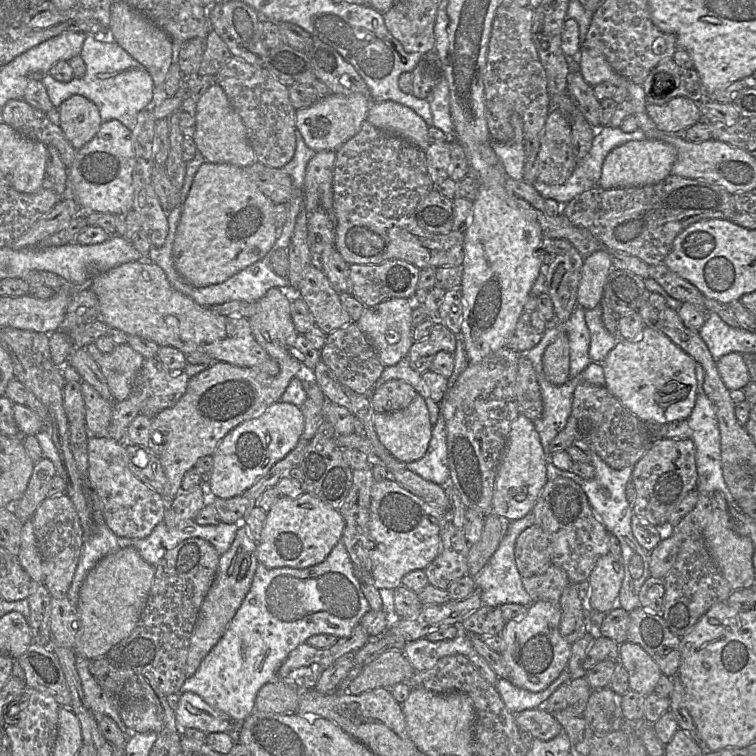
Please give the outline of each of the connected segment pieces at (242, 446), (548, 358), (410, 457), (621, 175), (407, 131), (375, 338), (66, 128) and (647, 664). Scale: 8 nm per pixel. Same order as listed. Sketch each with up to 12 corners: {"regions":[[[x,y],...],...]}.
{"regions":[[[271,404],[220,441],[210,497],[242,495],[295,448],[300,407]],[[566,334],[550,343],[542,357],[546,378],[554,385],[569,380]],[[419,394],[373,414],[380,442],[400,462],[427,451],[432,425]],[[634,140],[605,158],[604,189],[653,185],[671,175],[674,146]],[[373,102],[366,120],[425,151],[425,120],[411,108]],[[411,299],[365,307],[356,322],[384,367],[413,344]],[[83,95],[58,110],[60,127],[76,150],[102,124],[98,107]],[[620,644],[618,662],[630,690],[654,692],[662,673],[641,646]]]}

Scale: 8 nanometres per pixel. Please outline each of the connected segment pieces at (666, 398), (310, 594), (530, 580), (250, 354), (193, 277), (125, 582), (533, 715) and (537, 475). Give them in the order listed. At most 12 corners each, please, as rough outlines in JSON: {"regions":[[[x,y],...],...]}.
{"regions":[[[645,326],[602,365],[645,423],[689,418],[697,362]],[[342,540],[304,569],[259,563],[179,692],[243,722],[316,634],[369,609]],[[550,564],[542,574],[522,577],[533,602],[559,602],[571,582]],[[148,260],[94,277],[101,320],[185,355],[280,367],[249,320],[205,308]],[[205,161],[172,255],[197,288],[258,262],[274,203],[244,168]],[[134,547],[89,571],[77,603],[76,656],[129,636],[156,567]],[[544,707],[514,717],[534,738],[550,740],[562,731]],[[519,413],[496,468],[492,512],[531,512],[548,480],[534,422]]]}

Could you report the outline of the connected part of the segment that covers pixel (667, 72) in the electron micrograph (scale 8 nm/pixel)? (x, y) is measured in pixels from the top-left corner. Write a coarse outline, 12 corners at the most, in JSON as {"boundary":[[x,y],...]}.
{"boundary":[[672,58],[652,70],[652,98],[676,90],[677,97],[705,99],[695,68]]}

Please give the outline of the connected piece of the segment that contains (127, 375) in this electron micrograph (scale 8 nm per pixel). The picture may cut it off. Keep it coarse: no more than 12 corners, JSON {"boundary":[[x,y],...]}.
{"boundary":[[128,343],[86,351],[104,375],[115,402],[129,398],[144,358]]}

